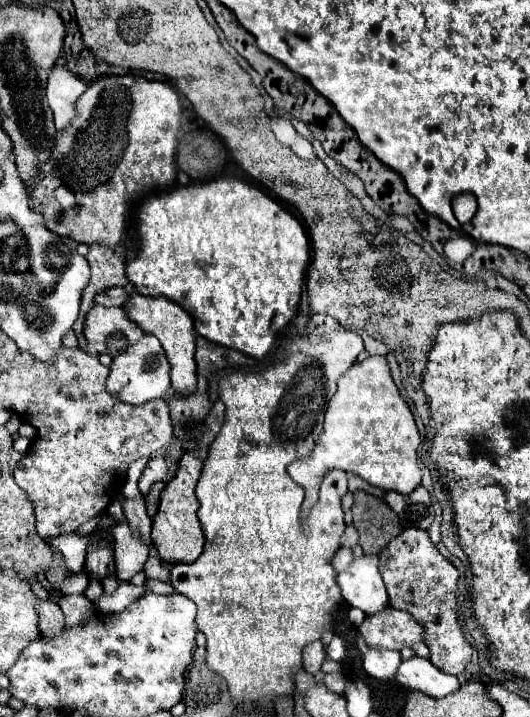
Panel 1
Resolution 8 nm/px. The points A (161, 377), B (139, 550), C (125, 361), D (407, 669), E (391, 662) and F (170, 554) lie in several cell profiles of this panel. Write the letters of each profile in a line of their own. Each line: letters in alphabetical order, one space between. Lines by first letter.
A C
B
D
E
F

